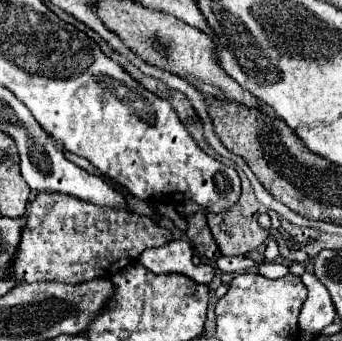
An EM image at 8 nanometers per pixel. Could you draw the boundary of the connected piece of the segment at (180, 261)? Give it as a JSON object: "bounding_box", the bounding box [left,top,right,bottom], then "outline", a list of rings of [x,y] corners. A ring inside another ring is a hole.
{"bounding_box":[138,240,213,285],"outline":[[[176,240],[165,243],[163,247],[147,248],[139,256],[138,262],[157,275],[159,273],[179,273],[179,275],[193,279],[195,283],[203,283],[203,285],[211,283],[213,267],[203,265],[201,269],[197,269],[191,257],[193,253],[191,253],[189,242]]]}

